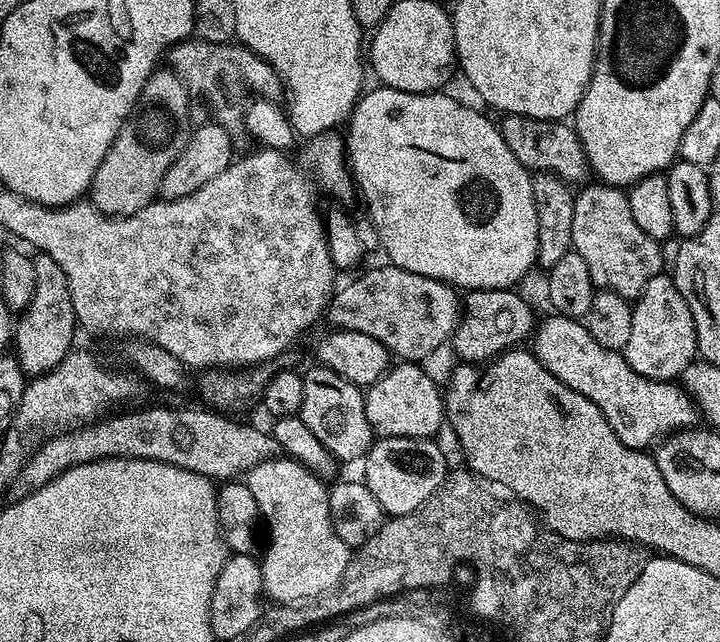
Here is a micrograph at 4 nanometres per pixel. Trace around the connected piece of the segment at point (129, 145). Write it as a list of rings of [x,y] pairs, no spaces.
[[[157,70],[142,86],[136,107],[121,126],[106,158],[98,166],[92,179],[90,203],[105,216],[133,216],[160,196],[162,178],[166,170],[182,154],[194,131],[188,113],[190,97],[186,86],[171,70]]]

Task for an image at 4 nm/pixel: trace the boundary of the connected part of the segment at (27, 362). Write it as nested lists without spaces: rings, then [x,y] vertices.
[[[37,255],[34,259],[34,282],[34,298],[14,324],[14,355],[20,369],[32,378],[54,370],[54,366],[73,351],[72,339],[78,333],[74,302],[70,302],[70,286],[66,282],[66,274],[62,274],[62,266],[58,266],[54,258]]]

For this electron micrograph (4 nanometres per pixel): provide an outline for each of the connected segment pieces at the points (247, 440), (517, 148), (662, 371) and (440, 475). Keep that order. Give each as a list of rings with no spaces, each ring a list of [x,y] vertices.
[[[144,408],[125,416],[102,418],[75,430],[49,437],[37,448],[26,466],[18,470],[18,478],[8,487],[9,501],[21,500],[34,494],[58,474],[79,464],[109,460],[112,456],[127,456],[129,460],[157,460],[194,474],[207,476],[213,482],[232,482],[243,477],[264,460],[281,455],[280,443],[271,431],[227,420],[227,415],[204,408]]]
[[[505,115],[501,120],[504,121],[499,121],[498,127],[502,138],[506,138],[506,146],[510,146],[514,158],[518,158],[518,162],[522,162],[522,166],[527,168],[529,173],[554,172],[558,178],[567,180],[572,186],[589,179],[590,169],[586,150],[582,150],[582,142],[571,123],[564,120],[509,115]]]
[[[661,274],[646,282],[646,290],[642,290],[631,307],[630,338],[623,348],[626,362],[651,380],[675,381],[698,356],[694,318],[686,298],[682,298],[671,275]]]
[[[386,436],[377,439],[369,448],[368,455],[362,461],[362,479],[370,494],[378,498],[378,506],[382,506],[389,517],[405,516],[418,510],[418,506],[429,500],[434,490],[438,490],[438,486],[442,486],[448,477],[450,465],[436,442],[432,438],[423,440]]]

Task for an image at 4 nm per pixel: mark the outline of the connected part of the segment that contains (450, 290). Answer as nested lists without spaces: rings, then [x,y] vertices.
[[[391,262],[381,268],[361,271],[349,284],[335,289],[326,309],[326,320],[333,329],[358,330],[370,334],[388,348],[393,357],[404,362],[424,362],[435,348],[449,343],[456,325],[462,319],[462,300],[457,289],[441,280],[410,274]]]

